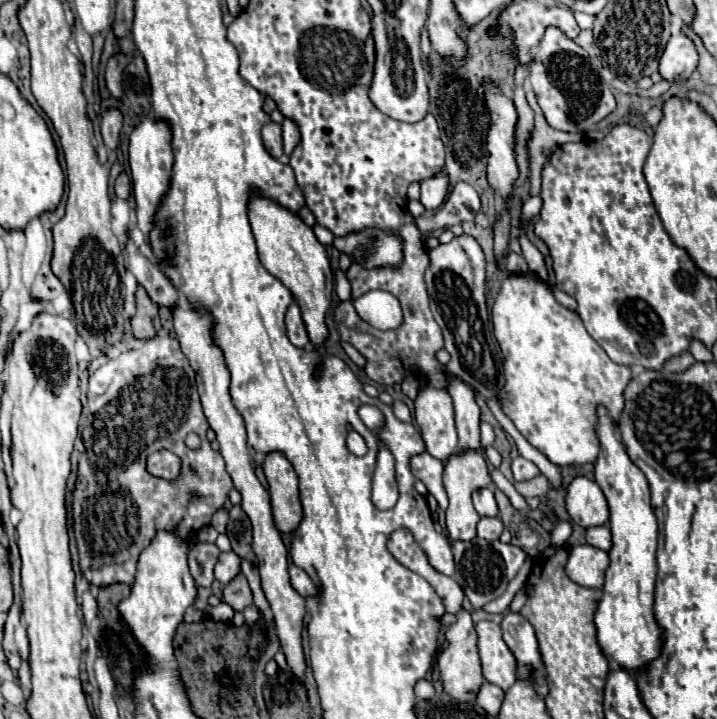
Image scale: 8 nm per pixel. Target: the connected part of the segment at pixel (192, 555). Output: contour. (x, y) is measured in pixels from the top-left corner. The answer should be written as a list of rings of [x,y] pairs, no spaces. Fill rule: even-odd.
[[[196,544],[188,552],[188,568],[198,586],[212,586],[218,554],[220,550],[216,544]]]

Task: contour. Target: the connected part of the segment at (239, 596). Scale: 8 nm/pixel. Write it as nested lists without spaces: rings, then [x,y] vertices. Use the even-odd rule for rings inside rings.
[[[240,572],[232,582],[228,582],[224,586],[224,598],[226,604],[230,604],[234,608],[234,612],[242,612],[244,608],[252,606],[252,590],[248,586],[246,576]]]

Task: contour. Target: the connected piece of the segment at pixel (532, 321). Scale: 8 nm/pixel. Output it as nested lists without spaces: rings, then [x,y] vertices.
[[[530,274],[504,278],[492,306],[492,324],[504,354],[506,384],[498,394],[504,414],[552,464],[594,464],[600,452],[596,408],[604,406],[610,420],[618,424],[624,388],[632,380],[630,366],[612,362],[586,332],[580,316],[560,306],[552,290]]]

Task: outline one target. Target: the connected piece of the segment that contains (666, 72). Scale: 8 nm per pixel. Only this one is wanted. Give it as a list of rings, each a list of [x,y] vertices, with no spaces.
[[[674,34],[662,56],[660,56],[660,74],[664,80],[682,84],[698,66],[698,54],[692,40],[684,34]]]

